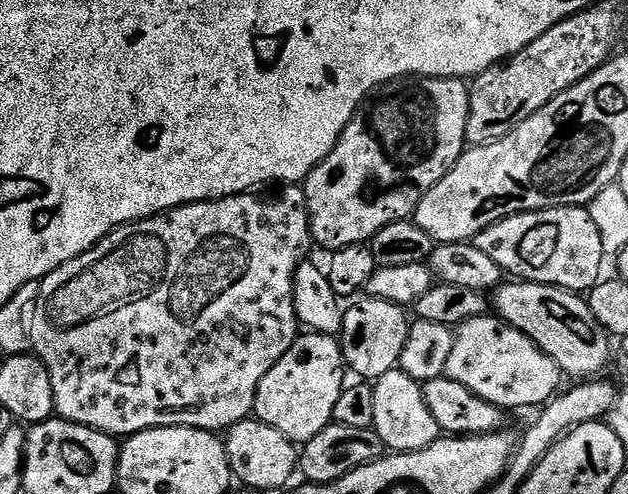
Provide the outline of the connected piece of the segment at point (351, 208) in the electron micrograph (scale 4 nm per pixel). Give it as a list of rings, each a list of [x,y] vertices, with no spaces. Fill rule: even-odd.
[[[420,75],[418,77],[404,77],[402,79],[396,79],[390,83],[384,83],[381,87],[376,87],[366,99],[363,100],[363,104],[360,105],[355,111],[355,116],[349,121],[349,125],[344,129],[342,137],[337,141],[335,148],[327,154],[327,156],[322,159],[312,171],[307,174],[305,182],[302,184],[303,195],[307,199],[307,216],[309,217],[309,225],[311,226],[311,238],[313,240],[314,246],[324,247],[327,253],[333,251],[340,251],[345,249],[349,245],[357,245],[358,243],[366,244],[370,241],[378,231],[385,229],[385,225],[390,223],[397,223],[400,221],[407,221],[414,216],[415,210],[419,202],[425,197],[425,193],[429,189],[433,189],[433,185],[437,185],[437,181],[441,181],[441,177],[445,177],[445,173],[449,173],[449,169],[453,169],[453,165],[460,157],[463,155],[465,150],[465,144],[467,143],[467,122],[469,121],[469,87],[466,82],[462,79],[446,79],[445,77],[429,77],[428,75]]]

